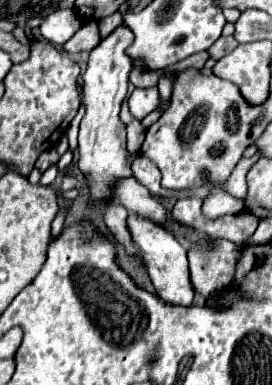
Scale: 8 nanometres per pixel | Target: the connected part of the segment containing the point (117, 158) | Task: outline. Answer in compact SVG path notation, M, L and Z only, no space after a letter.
M117 27L107 39L103 39L89 57L89 67L83 73L83 105L85 115L79 125L79 171L89 179L89 201L95 207L109 203L113 199L113 187L119 179L133 175L127 149L125 149L125 125L119 119L121 103L127 95L129 71L133 69L133 61L127 57L125 49L133 43L133 33L129 27Z

